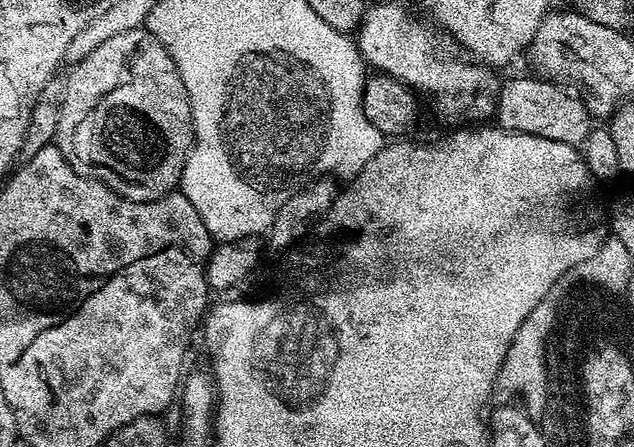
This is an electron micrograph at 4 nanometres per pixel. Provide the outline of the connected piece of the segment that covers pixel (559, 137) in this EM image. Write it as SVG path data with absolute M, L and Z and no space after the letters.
M516 76L513 80L505 79L501 83L495 123L507 132L534 134L538 138L566 142L570 147L579 149L594 126L593 117L588 115L588 107L584 105L583 99L559 83L532 76Z

